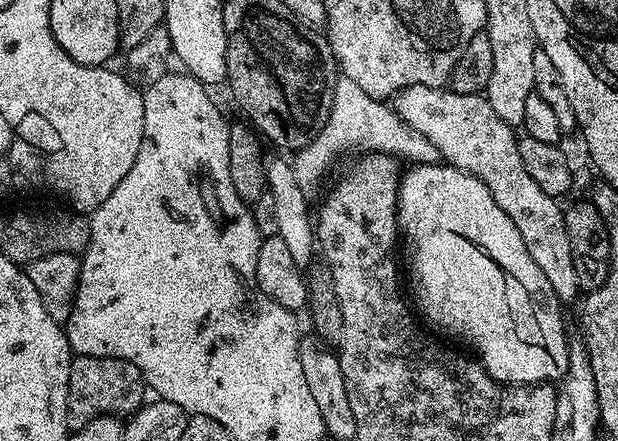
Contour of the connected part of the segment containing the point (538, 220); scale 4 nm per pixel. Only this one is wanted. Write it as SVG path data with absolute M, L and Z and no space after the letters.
M410 86L391 97L390 105L406 123L434 142L443 159L453 168L460 168L478 178L494 194L494 202L510 214L510 222L518 226L530 258L538 270L546 274L546 282L561 302L568 302L582 290L578 286L578 273L574 271L574 258L570 254L570 238L566 238L564 208L557 197L548 196L534 178L530 178L522 154L518 154L518 136L513 125L502 122L483 95L458 94L444 88Z

